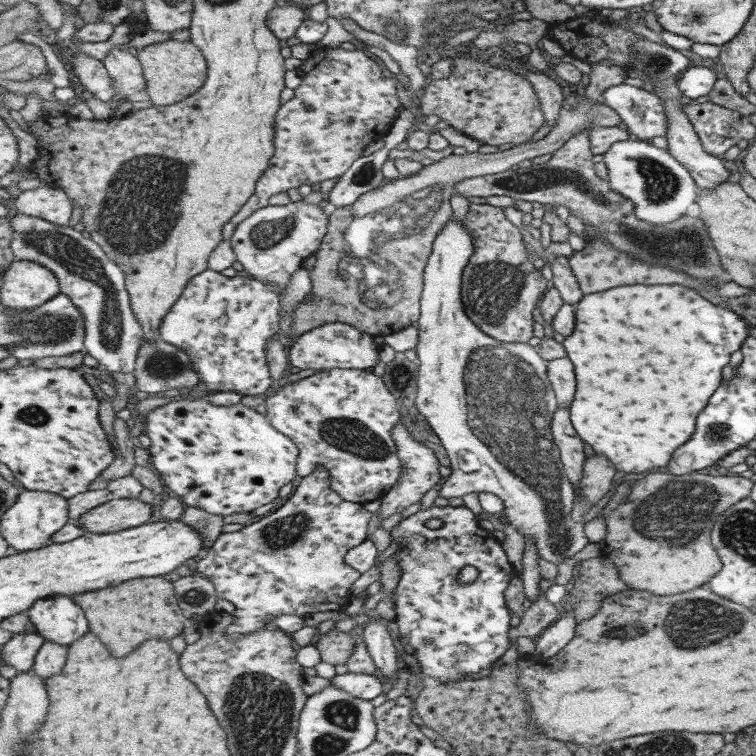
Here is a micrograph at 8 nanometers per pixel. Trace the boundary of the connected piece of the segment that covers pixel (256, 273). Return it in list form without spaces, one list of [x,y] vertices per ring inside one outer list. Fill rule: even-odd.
[[[301,201],[286,206],[260,208],[249,219],[243,220],[231,238],[237,260],[255,280],[273,284],[277,286],[276,292],[283,294],[289,288],[293,274],[303,268],[309,256],[319,252],[328,236],[330,210]]]

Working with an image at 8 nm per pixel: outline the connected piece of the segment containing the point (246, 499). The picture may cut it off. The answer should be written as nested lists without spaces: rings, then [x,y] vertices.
[[[181,400],[147,413],[146,436],[152,442],[149,456],[166,486],[180,496],[189,507],[205,509],[216,515],[229,516],[237,512],[253,512],[273,502],[281,488],[300,473],[297,470],[300,448],[284,436],[267,416],[241,403],[216,406],[207,400]]]

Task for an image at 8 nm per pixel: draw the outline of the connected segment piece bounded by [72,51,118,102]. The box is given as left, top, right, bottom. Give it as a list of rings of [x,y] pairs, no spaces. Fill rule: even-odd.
[[[81,51],[75,53],[74,57],[72,68],[75,75],[94,97],[104,102],[111,102],[118,98],[103,60],[97,60]]]

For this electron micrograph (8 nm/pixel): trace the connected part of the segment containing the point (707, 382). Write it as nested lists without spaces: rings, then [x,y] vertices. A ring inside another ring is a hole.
[[[633,284],[633,286],[619,286],[611,288],[609,292],[597,292],[597,294],[585,295],[577,304],[577,330],[572,332],[563,341],[564,349],[569,358],[575,362],[577,370],[577,396],[573,400],[573,426],[577,428],[577,434],[589,442],[595,448],[596,454],[607,456],[617,472],[625,472],[626,477],[638,477],[649,473],[651,468],[665,467],[671,458],[671,452],[681,446],[689,436],[693,434],[693,424],[695,416],[701,412],[701,408],[707,404],[707,398],[713,394],[713,390],[721,382],[721,368],[727,364],[729,354],[739,350],[741,343],[747,337],[747,328],[743,317],[739,316],[731,309],[716,303],[711,298],[703,300],[697,296],[697,292],[683,288],[683,286],[643,286],[643,284]]]

